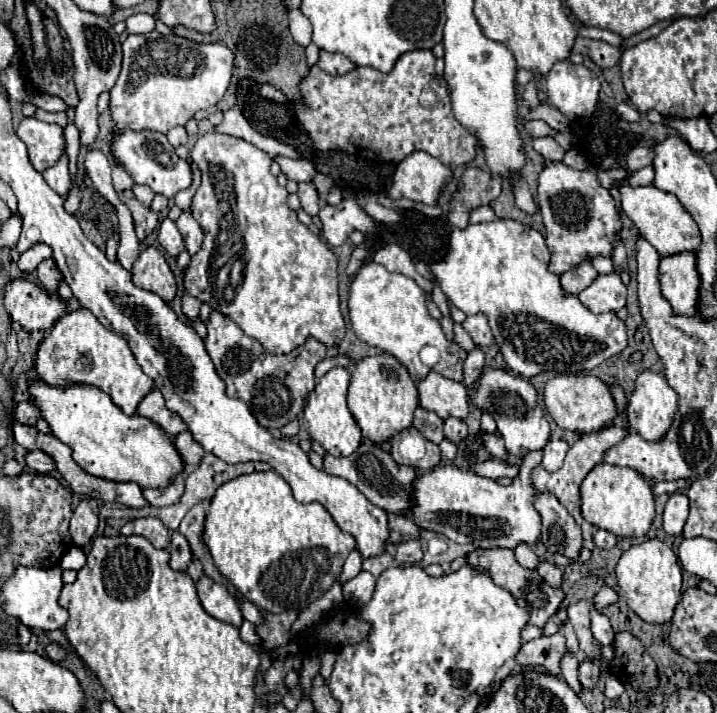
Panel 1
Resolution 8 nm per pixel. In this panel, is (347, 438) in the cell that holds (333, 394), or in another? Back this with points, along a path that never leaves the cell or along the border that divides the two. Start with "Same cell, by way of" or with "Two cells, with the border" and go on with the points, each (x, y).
Same cell, by way of (347, 431)

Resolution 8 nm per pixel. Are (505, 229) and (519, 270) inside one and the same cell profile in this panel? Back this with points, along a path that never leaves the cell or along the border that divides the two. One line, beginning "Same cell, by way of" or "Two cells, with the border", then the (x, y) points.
Same cell, by way of (509, 250)

